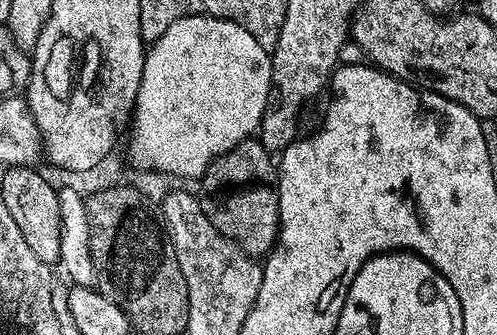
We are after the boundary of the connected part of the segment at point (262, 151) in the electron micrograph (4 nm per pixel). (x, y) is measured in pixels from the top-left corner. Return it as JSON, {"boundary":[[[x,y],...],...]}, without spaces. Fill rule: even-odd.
{"boundary":[[[247,138],[215,159],[200,177],[199,184],[199,205],[222,234],[256,259],[270,253],[279,235],[278,168],[272,154],[256,138]]]}

